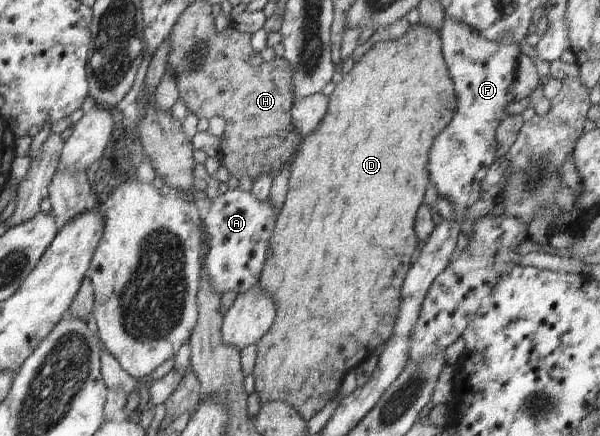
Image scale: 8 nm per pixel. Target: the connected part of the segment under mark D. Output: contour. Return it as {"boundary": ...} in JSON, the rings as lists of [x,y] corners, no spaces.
{"boundary":[[[417,23],[404,34],[404,37],[390,42],[374,44],[360,62],[355,62],[354,68],[343,74],[341,82],[330,94],[328,110],[318,128],[303,136],[296,155],[291,162],[292,171],[288,182],[288,193],[276,220],[272,238],[268,242],[268,258],[266,266],[260,274],[260,288],[276,298],[276,320],[268,333],[256,344],[258,357],[253,371],[256,381],[256,391],[261,405],[268,402],[284,402],[287,405],[299,408],[308,406],[310,410],[304,412],[304,418],[312,418],[320,412],[340,391],[347,373],[356,369],[362,362],[373,355],[375,348],[386,343],[394,330],[400,302],[402,302],[402,284],[410,270],[411,255],[418,245],[418,236],[414,234],[414,218],[422,204],[422,198],[428,188],[428,174],[426,174],[426,160],[428,150],[434,138],[449,126],[458,108],[458,96],[452,83],[452,78],[442,55],[442,46],[439,36],[428,26]]]}

